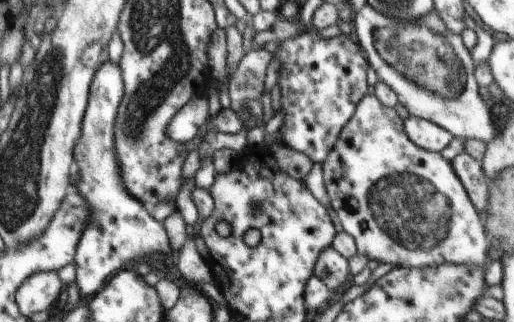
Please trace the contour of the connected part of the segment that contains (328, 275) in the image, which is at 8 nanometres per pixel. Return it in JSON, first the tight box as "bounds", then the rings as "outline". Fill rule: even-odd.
{"bounds":[313,245,348,292],"outline":[[[332,245],[328,246],[318,256],[313,273],[332,292],[348,281],[348,274],[348,260],[343,255],[340,255]]]}

